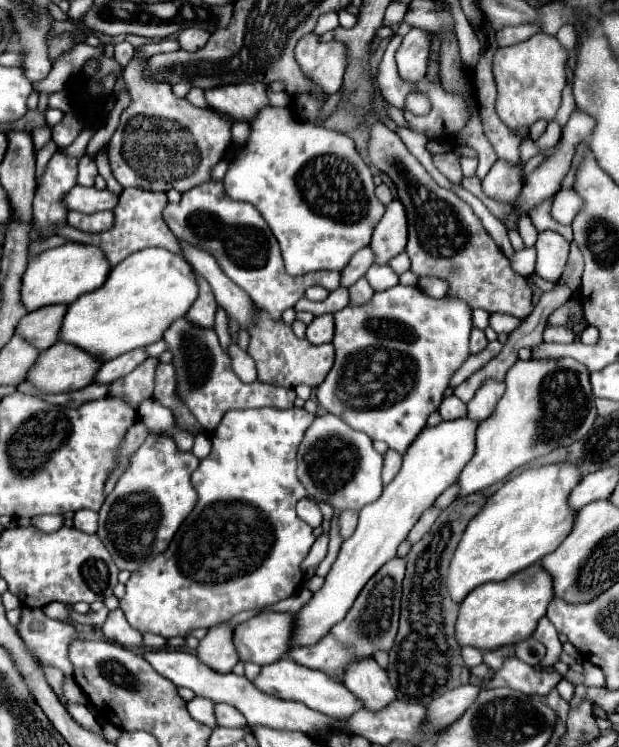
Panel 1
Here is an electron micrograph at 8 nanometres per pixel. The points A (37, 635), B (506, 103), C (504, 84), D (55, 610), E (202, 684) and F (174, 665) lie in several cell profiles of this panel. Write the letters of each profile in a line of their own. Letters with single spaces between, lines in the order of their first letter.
A
B C
D
E F

